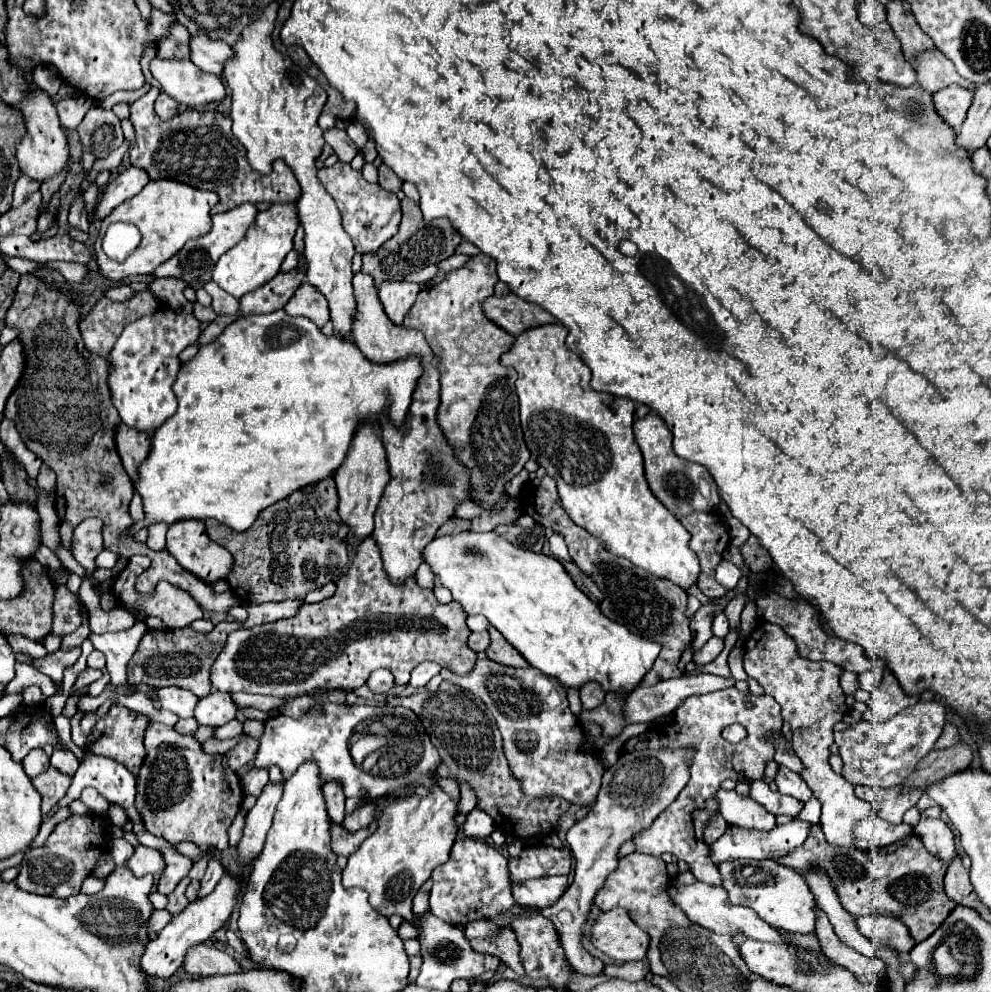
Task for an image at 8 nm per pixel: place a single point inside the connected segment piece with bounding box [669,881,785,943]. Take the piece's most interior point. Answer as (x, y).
(709, 907)

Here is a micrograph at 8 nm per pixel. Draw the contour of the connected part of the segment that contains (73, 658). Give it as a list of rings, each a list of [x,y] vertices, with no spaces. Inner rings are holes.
[[[80,646],[66,652],[58,650],[55,653],[48,654],[46,657],[37,658],[34,662],[34,667],[52,678],[57,685],[57,693],[63,694],[63,673],[65,669],[75,664],[80,655]]]

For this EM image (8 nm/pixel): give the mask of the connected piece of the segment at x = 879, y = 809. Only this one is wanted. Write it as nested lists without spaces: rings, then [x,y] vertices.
[[[857,787],[855,793],[859,799],[869,801],[875,807],[875,815],[889,823],[901,823],[903,813],[909,807],[915,807],[915,803],[921,797],[921,791],[905,791],[899,795],[899,787],[893,789],[871,789],[871,787]]]

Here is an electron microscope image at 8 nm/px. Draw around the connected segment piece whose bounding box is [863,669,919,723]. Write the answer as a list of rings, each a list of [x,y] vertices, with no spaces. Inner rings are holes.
[[[885,669],[885,677],[883,683],[879,687],[877,693],[873,693],[867,702],[867,709],[863,714],[863,719],[871,721],[871,723],[883,723],[887,719],[891,719],[893,715],[897,715],[899,711],[903,711],[905,707],[911,707],[919,701],[919,697],[909,697],[903,693],[903,689],[899,687],[897,679],[891,675],[891,671]]]

